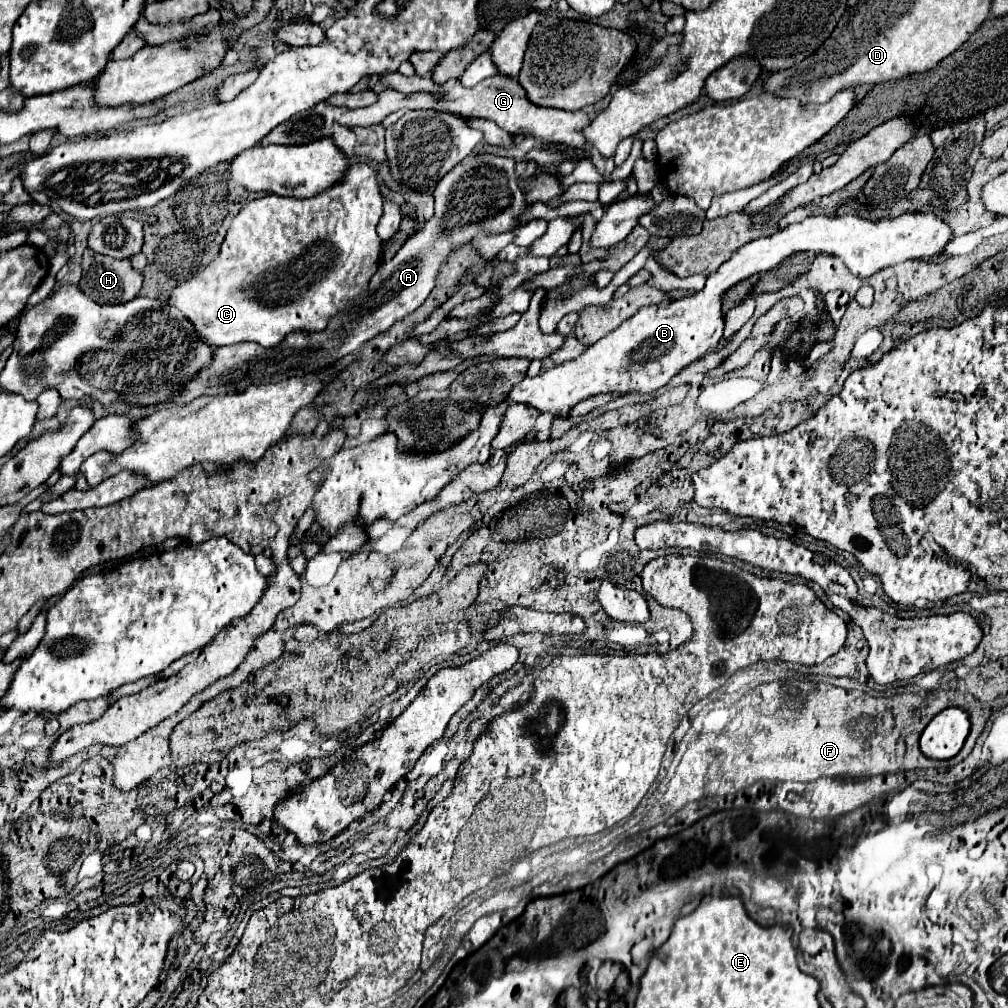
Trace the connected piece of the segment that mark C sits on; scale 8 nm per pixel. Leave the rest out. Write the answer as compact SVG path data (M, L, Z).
M352 164L340 182L312 198L296 200L266 194L250 200L232 220L216 260L200 274L176 286L170 304L176 306L194 324L200 338L212 346L238 342L276 346L296 330L320 332L348 302L368 288L372 274L378 270L382 240L376 234L376 226L382 214L384 196L376 172L368 164Z

